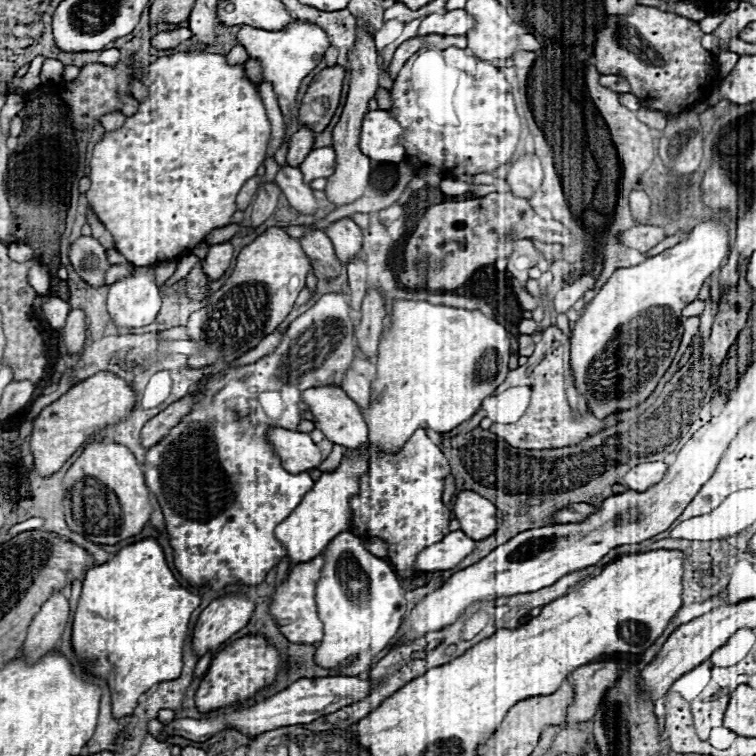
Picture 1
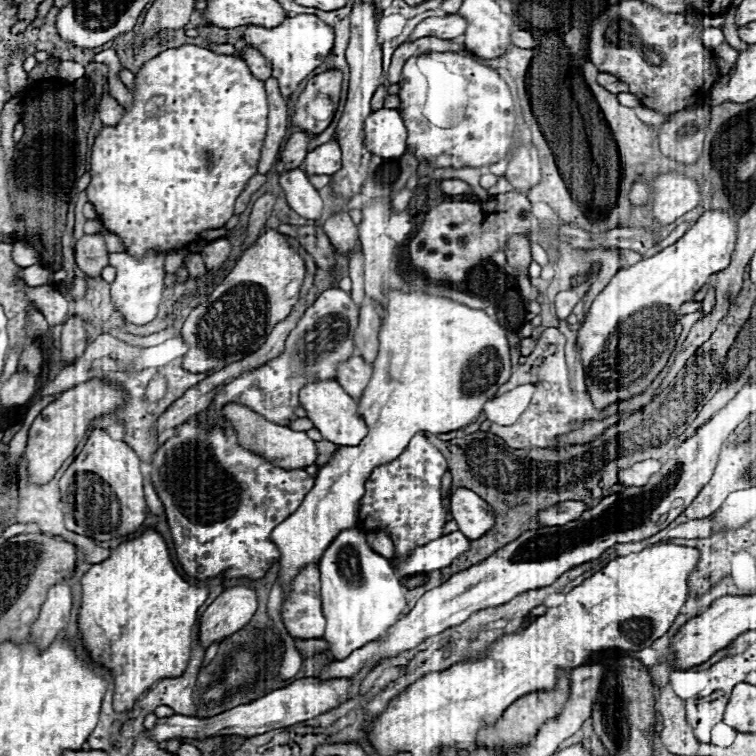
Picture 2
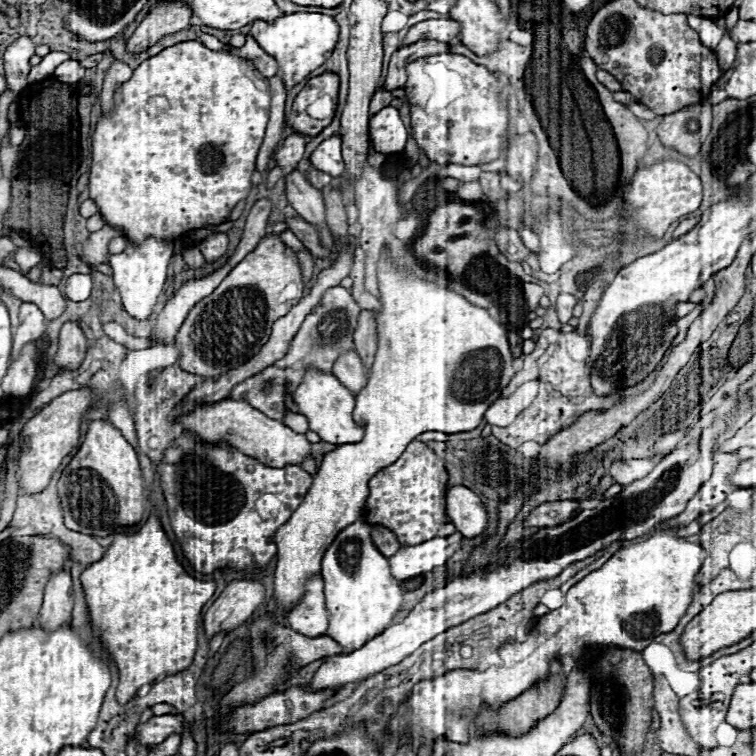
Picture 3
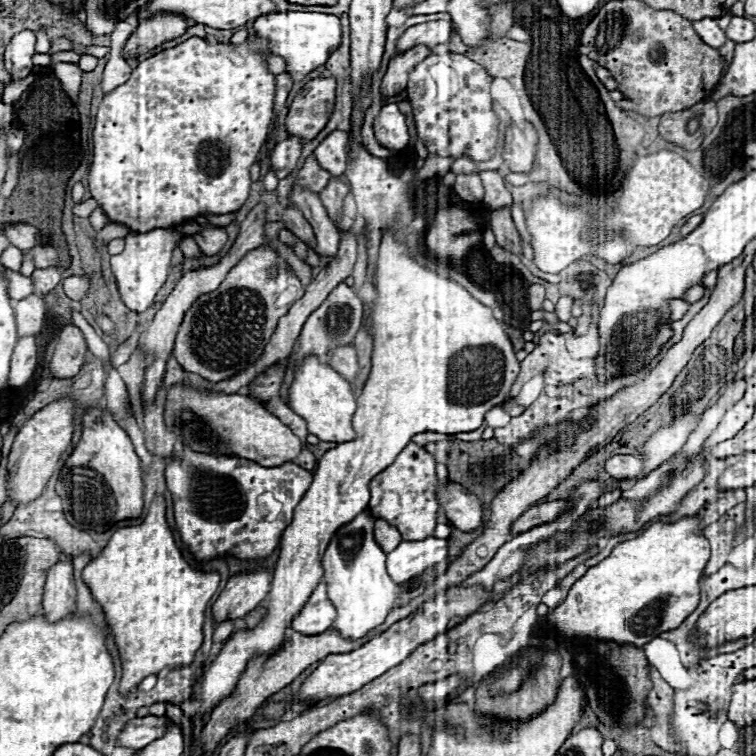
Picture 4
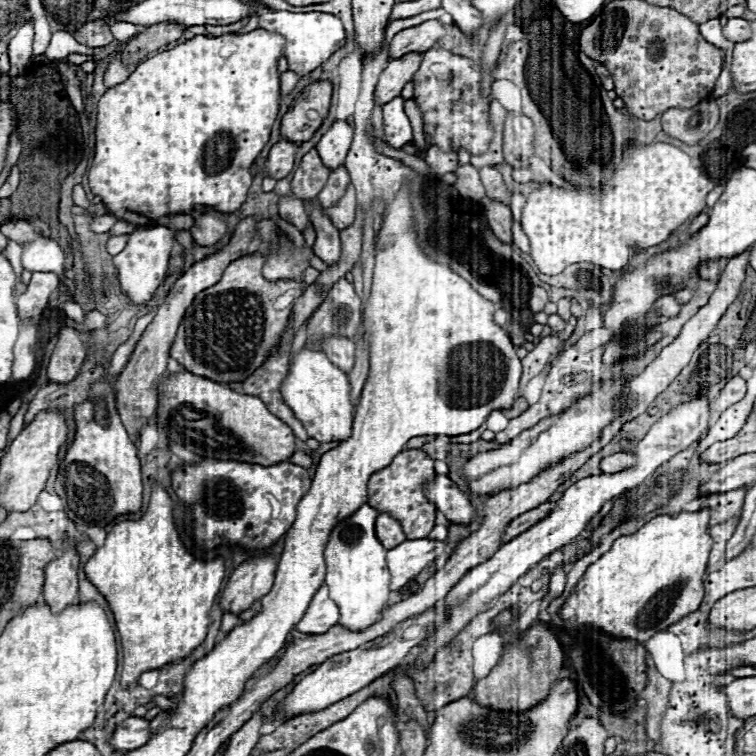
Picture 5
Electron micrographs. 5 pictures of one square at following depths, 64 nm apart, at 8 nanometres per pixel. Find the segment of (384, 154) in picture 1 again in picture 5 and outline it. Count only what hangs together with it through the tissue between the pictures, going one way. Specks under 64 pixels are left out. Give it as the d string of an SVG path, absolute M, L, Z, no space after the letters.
M396 96L392 102L382 106L382 138L392 148L402 148L412 142L412 126L404 114L404 100Z

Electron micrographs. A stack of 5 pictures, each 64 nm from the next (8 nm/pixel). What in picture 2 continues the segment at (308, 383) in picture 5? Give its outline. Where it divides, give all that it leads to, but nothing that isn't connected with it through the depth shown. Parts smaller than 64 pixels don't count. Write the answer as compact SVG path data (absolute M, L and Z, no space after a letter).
M336 380L312 382L304 386L300 390L300 404L308 412L308 418L314 422L314 428L324 436L324 440L334 442L336 446L356 446L368 434L364 420L356 412L356 400L350 398Z

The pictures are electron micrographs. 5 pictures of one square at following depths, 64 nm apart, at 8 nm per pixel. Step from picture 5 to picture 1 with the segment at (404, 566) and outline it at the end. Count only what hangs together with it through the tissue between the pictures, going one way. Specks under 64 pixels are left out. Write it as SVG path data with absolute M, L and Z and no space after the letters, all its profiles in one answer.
M454 530L446 534L440 542L424 548L414 568L422 572L436 572L436 570L450 570L456 564L460 564L468 554L472 554L476 548L476 542L468 538L462 530Z

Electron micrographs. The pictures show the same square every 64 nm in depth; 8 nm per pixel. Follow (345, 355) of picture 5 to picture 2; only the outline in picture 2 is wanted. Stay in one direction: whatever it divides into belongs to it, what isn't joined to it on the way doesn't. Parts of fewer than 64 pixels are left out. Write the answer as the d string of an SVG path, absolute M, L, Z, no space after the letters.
M352 356L344 364L340 364L336 380L354 400L360 400L370 382L370 376L372 376L372 364L364 362L364 358L360 356Z

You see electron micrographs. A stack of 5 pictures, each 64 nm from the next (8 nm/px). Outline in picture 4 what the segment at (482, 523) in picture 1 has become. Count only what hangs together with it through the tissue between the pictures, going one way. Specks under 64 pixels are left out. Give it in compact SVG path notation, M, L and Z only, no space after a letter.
M446 482L442 488L440 504L446 510L450 524L462 532L474 532L482 524L482 504L478 496L460 484Z

